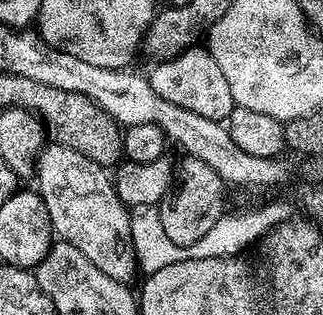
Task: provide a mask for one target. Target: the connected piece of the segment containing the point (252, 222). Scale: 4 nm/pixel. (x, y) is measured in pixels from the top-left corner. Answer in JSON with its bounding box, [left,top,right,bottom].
[131,203,291,276]

